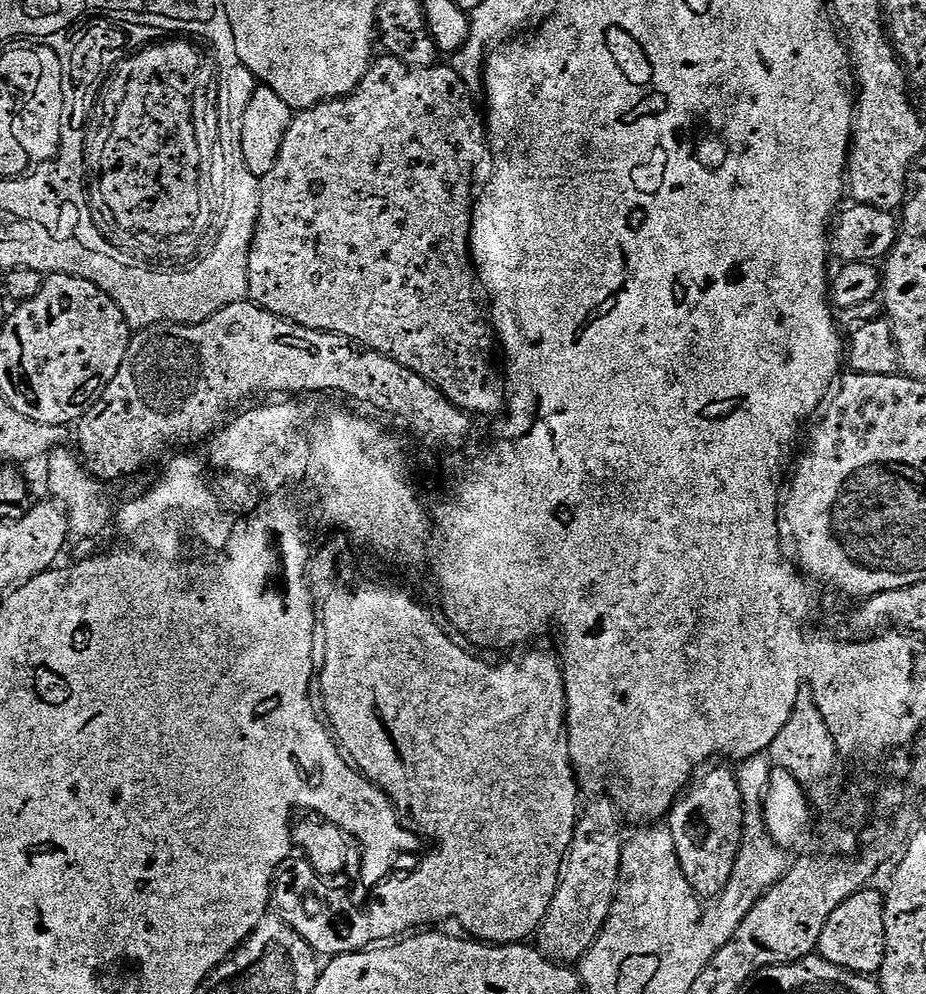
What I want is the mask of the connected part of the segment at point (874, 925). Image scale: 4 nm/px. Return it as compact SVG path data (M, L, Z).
M861 887L842 901L826 918L818 945L821 960L830 962L847 972L857 972L860 976L879 973L886 958L886 918L884 917L884 896L872 888Z

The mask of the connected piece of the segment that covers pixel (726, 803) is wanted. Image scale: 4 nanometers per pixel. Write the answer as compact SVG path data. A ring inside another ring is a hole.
M731 767L707 768L697 771L691 784L677 796L666 817L666 827L674 838L674 850L678 850L678 862L682 874L686 874L686 882L690 882L697 896L715 898L730 882L738 858L744 837L744 799Z

